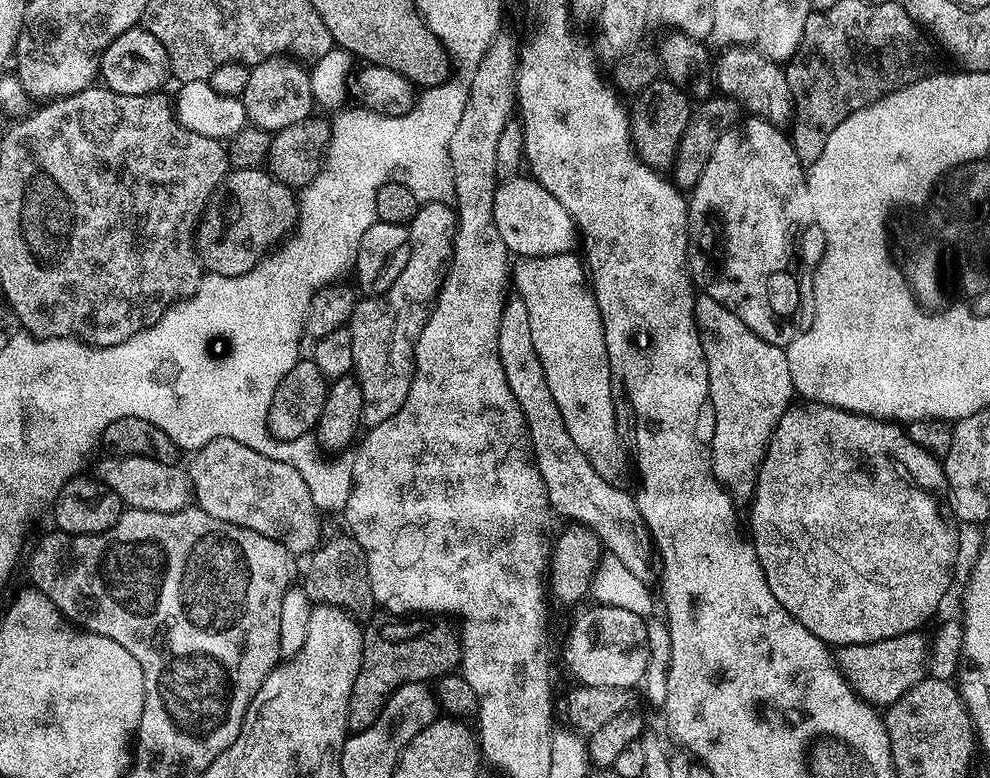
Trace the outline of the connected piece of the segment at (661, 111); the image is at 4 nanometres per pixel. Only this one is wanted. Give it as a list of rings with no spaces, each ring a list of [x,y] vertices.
[[[660,78],[647,88],[641,88],[635,93],[633,100],[636,101],[633,102],[632,108],[630,104],[630,129],[636,155],[642,163],[649,164],[651,168],[671,169],[676,158],[676,147],[686,130],[688,119],[692,116],[693,105],[688,93],[676,87],[671,80]]]

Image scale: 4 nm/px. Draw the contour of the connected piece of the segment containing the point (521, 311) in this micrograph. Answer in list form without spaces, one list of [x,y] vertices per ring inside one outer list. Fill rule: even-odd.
[[[508,298],[498,328],[498,358],[506,373],[506,383],[524,415],[528,427],[528,441],[532,443],[532,457],[536,460],[538,474],[546,486],[548,506],[553,513],[565,516],[565,521],[583,524],[599,538],[603,551],[618,558],[634,578],[651,585],[652,571],[658,568],[656,543],[648,527],[644,525],[642,514],[631,491],[623,492],[623,487],[606,482],[590,466],[586,454],[578,450],[574,438],[570,438],[569,421],[565,409],[554,402],[546,374],[542,374],[542,362],[538,362],[538,350],[534,350],[534,338],[530,334],[530,314],[526,314],[526,302],[519,298]]]

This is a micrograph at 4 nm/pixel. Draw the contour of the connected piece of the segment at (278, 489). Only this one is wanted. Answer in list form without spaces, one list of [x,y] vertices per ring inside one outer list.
[[[214,438],[214,442],[206,442],[206,446],[195,449],[191,456],[192,461],[186,464],[188,481],[192,484],[195,503],[203,512],[210,514],[210,518],[219,518],[221,522],[230,522],[234,526],[266,534],[266,538],[274,538],[274,542],[286,546],[286,550],[294,554],[311,554],[316,551],[322,540],[322,516],[314,506],[314,498],[310,498],[310,486],[302,482],[302,474],[298,474],[294,466],[266,454],[258,454],[258,450],[242,446],[242,442],[234,442],[234,438]]]

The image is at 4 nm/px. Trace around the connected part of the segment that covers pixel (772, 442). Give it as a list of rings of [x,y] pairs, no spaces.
[[[793,402],[778,418],[778,426],[768,440],[768,449],[756,479],[756,493],[753,494],[752,532],[750,539],[758,554],[762,574],[770,586],[770,594],[786,606],[786,610],[810,634],[829,646],[845,644],[869,644],[882,642],[907,632],[923,629],[923,624],[935,614],[952,584],[952,567],[956,564],[956,555],[960,552],[960,536],[956,533],[958,521],[952,514],[946,499],[944,466],[937,457],[931,456],[922,446],[910,442],[907,431],[899,423],[891,420],[875,420],[872,416],[863,416],[847,412],[841,408],[831,408],[825,404],[811,402]]]

